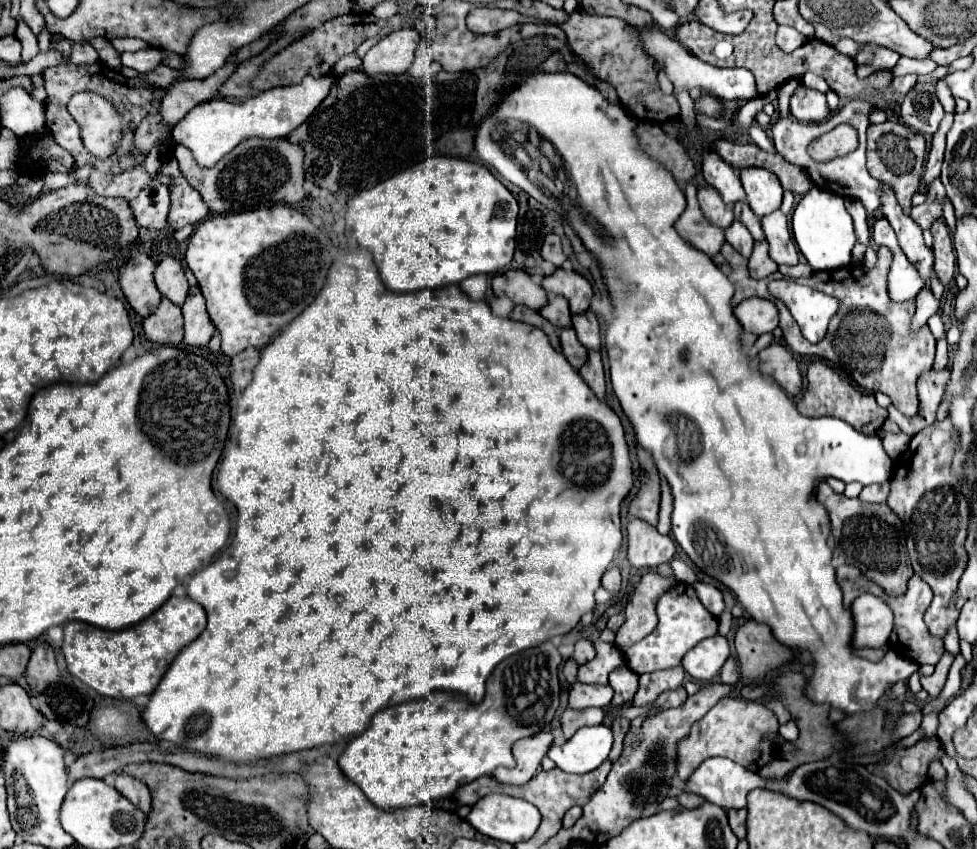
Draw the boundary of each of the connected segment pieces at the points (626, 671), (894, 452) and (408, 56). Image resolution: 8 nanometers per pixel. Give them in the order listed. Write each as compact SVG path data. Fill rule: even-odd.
M625 664L609 676L609 684L615 690L615 696L611 700L613 708L621 708L621 704L629 704L633 700L637 692L637 680L639 676Z
M905 432L887 434L887 436L883 438L883 448L885 448L885 452L889 454L889 458L897 460L897 458L905 452L905 448L909 446L909 440L911 440L911 436L907 436Z
M405 28L381 38L363 58L363 72L367 76L377 74L407 74L413 64L417 44L421 34L417 30Z

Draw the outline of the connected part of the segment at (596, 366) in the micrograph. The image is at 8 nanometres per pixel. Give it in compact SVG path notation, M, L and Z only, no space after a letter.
M591 350L589 360L583 364L579 374L589 384L589 388L593 388L595 396L603 402L605 400L605 370L603 370L603 362L601 362L601 354Z

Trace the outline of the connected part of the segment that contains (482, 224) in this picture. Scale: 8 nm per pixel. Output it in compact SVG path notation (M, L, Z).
M427 158L405 172L399 172L371 190L349 198L345 214L345 234L373 254L381 280L393 292L435 290L459 284L473 274L493 274L513 260L517 200L515 196L481 164L461 158Z

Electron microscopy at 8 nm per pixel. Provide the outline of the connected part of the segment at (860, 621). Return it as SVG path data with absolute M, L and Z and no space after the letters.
M863 594L851 606L853 638L851 648L883 648L893 630L891 608L873 594Z

